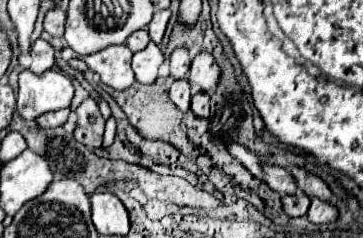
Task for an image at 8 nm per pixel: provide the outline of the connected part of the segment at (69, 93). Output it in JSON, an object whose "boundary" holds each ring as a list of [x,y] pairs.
{"boundary":[[[46,71],[44,75],[20,73],[20,91],[16,111],[22,119],[34,121],[42,113],[70,107],[74,97],[74,85],[68,75],[60,71]]]}

